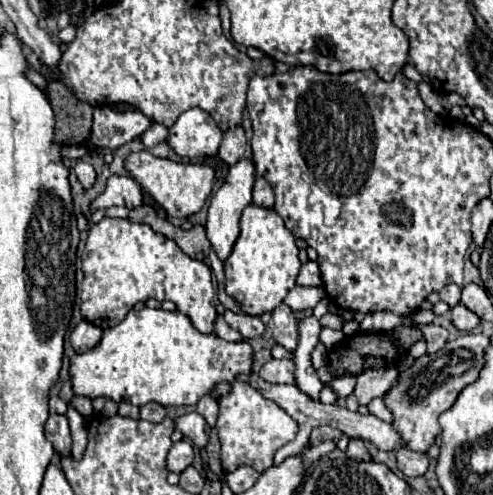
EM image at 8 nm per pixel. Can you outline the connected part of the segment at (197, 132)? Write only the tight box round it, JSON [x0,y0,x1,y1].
[167,108,221,158]

